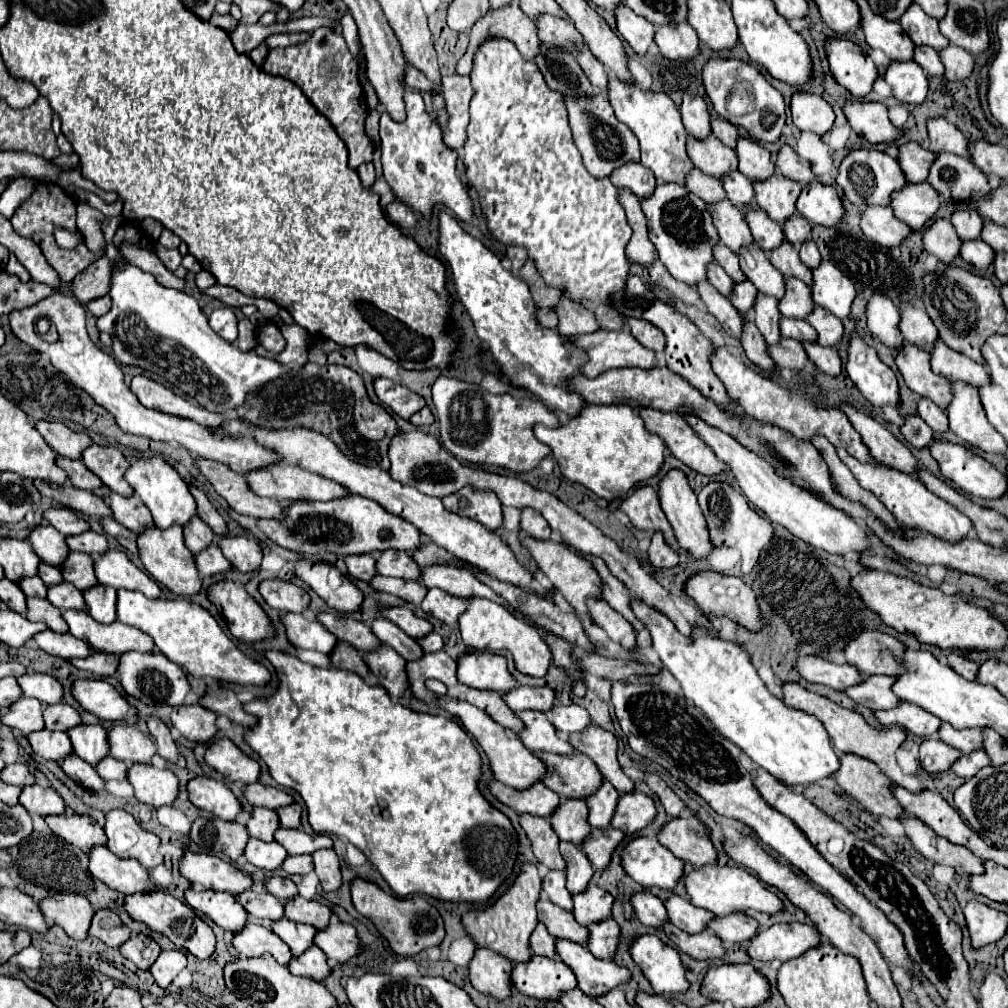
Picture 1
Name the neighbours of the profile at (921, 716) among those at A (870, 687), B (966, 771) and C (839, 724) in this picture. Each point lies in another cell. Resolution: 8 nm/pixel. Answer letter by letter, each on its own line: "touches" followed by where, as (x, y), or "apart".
A: touches (886, 709)
B: apart
C: touches (895, 724)

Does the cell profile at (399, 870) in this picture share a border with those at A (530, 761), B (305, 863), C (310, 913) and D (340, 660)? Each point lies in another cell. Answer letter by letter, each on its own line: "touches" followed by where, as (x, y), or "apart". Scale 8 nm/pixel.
A: touches (461, 725)
B: apart
C: apart
D: touches (349, 670)

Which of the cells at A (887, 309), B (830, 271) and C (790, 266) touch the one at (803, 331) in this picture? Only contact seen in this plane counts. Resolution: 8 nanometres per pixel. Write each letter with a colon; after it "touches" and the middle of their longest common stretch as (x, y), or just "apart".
A: apart
B: apart
C: apart

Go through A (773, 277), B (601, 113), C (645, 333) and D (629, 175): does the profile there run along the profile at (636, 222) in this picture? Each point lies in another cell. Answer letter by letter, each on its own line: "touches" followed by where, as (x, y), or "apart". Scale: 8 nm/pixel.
A: apart
B: apart
C: apart
D: touches (631, 191)

